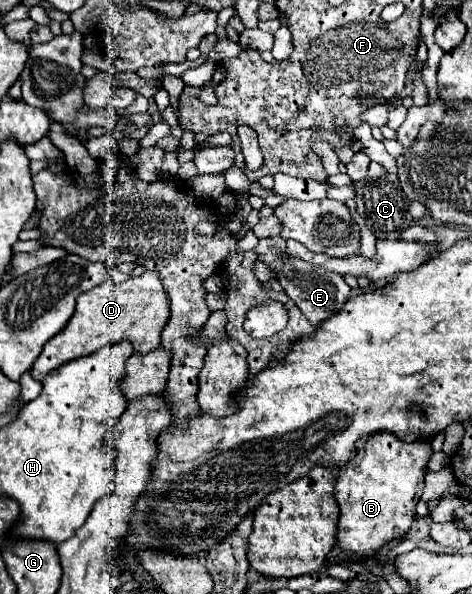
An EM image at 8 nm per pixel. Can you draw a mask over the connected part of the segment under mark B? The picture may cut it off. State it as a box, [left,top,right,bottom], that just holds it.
[335,432,431,560]

